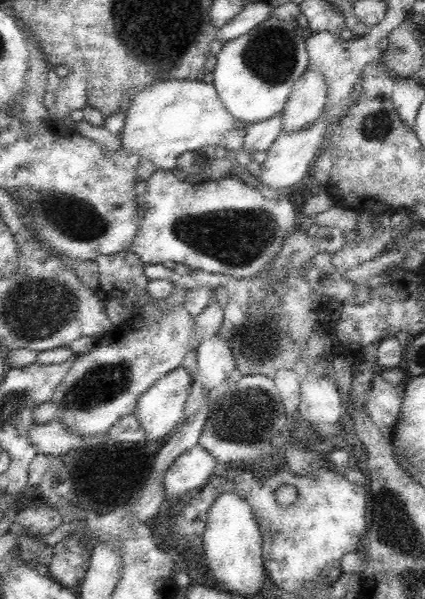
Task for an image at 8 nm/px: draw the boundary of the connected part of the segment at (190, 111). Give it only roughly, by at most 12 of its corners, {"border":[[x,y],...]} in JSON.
{"border":[[164,80],[134,94],[121,149],[173,171],[235,122],[216,87]]}

